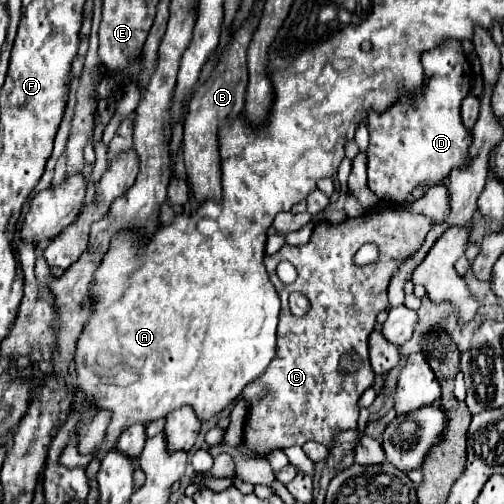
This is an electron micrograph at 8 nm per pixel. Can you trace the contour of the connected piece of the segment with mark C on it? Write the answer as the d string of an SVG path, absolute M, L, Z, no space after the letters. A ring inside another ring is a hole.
M388 202L386 208L370 208L360 218L346 218L340 224L324 222L314 228L310 242L304 246L284 246L274 256L266 256L264 264L268 270L268 276L272 284L276 286L276 292L282 300L280 310L280 322L278 322L278 340L276 340L276 356L266 368L266 372L248 384L248 388L242 392L244 400L248 402L248 424L244 428L244 440L250 444L250 448L258 448L262 456L268 456L272 450L280 450L282 446L302 446L308 440L320 442L324 446L334 446L334 434L346 428L358 426L358 398L366 388L374 384L374 372L370 368L368 360L368 336L374 330L378 312L388 308L386 300L386 284L390 284L390 272L398 268L398 262L402 262L402 256L408 256L408 252L414 252L418 244L422 242L422 236L430 230L432 220L422 214L410 214L400 210L398 204ZM362 244L376 244L380 254L378 260L366 266L358 266L354 262L354 254ZM288 260L294 264L298 278L292 284L282 284L276 276L276 264ZM290 292L302 292L308 296L312 308L302 318L296 318L288 308L288 294ZM344 354L356 354L360 358L360 368L350 374L342 374L338 362Z

